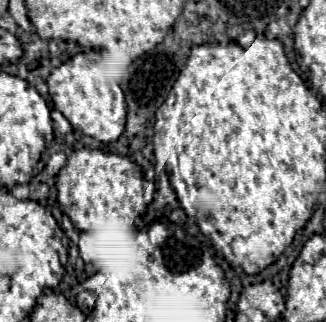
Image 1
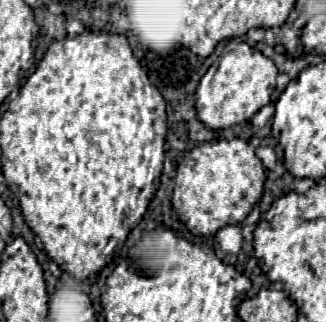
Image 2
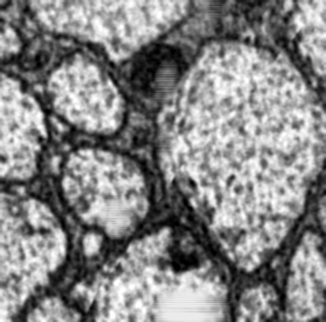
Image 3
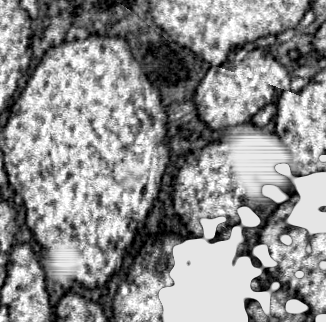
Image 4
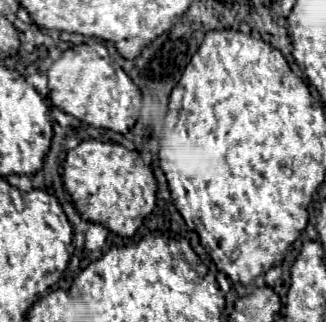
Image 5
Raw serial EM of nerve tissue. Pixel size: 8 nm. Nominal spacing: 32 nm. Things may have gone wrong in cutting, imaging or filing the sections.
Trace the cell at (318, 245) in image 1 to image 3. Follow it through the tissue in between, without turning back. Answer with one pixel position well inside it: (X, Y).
(310, 278)

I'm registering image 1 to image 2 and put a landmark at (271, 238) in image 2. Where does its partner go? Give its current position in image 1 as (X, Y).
(51, 245)

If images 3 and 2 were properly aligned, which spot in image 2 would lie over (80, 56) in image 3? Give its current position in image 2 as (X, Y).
(241, 48)

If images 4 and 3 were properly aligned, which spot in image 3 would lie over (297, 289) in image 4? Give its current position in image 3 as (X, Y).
(30, 296)

